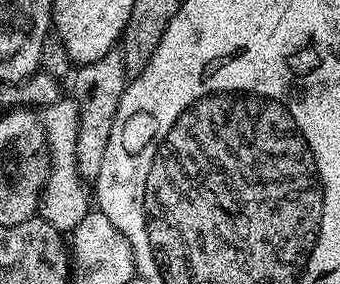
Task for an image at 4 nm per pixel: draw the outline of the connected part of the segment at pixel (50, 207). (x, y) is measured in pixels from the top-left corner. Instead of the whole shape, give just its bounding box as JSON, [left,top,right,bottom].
[38,96,92,232]

